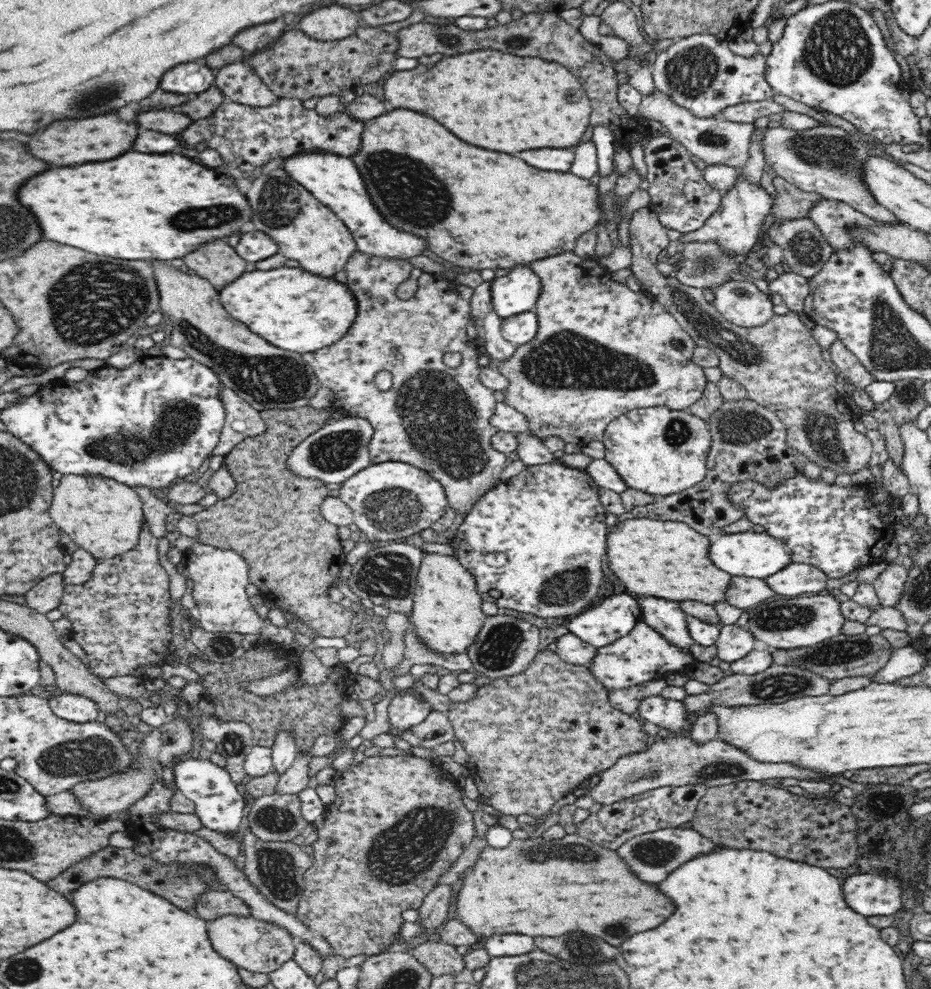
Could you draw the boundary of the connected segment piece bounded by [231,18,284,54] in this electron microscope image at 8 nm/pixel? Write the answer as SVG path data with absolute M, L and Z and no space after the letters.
M276 18L266 24L256 24L250 28L240 30L234 38L232 44L243 49L246 53L252 54L260 52L275 41L284 32L284 20Z

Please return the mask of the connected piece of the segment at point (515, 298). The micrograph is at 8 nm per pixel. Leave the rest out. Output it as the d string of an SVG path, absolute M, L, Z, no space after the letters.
M516 266L512 272L490 282L492 307L500 319L532 311L538 294L540 279L528 269L528 266Z

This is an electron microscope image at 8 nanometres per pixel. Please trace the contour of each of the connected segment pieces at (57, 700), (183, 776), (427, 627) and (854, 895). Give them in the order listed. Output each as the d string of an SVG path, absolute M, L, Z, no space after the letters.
M62 692L49 699L54 714L72 722L90 722L98 718L98 705L84 695Z
M186 756L172 765L172 778L177 790L194 803L195 814L204 823L204 827L239 835L237 828L244 818L245 795L238 791L238 786L232 781L230 772L225 767L214 764L208 758Z
M423 553L416 580L410 620L418 635L422 637L422 642L434 651L464 653L487 617L481 609L485 600L478 591L476 577L454 555Z
M860 873L848 876L841 882L850 908L854 908L865 917L894 915L894 912L902 906L903 897L897 879Z

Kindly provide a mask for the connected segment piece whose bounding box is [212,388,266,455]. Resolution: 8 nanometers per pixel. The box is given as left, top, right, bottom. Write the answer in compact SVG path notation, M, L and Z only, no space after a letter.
M223 388L220 401L225 410L225 421L213 454L227 455L242 440L262 436L266 430L260 412L254 410L242 398L228 388Z

